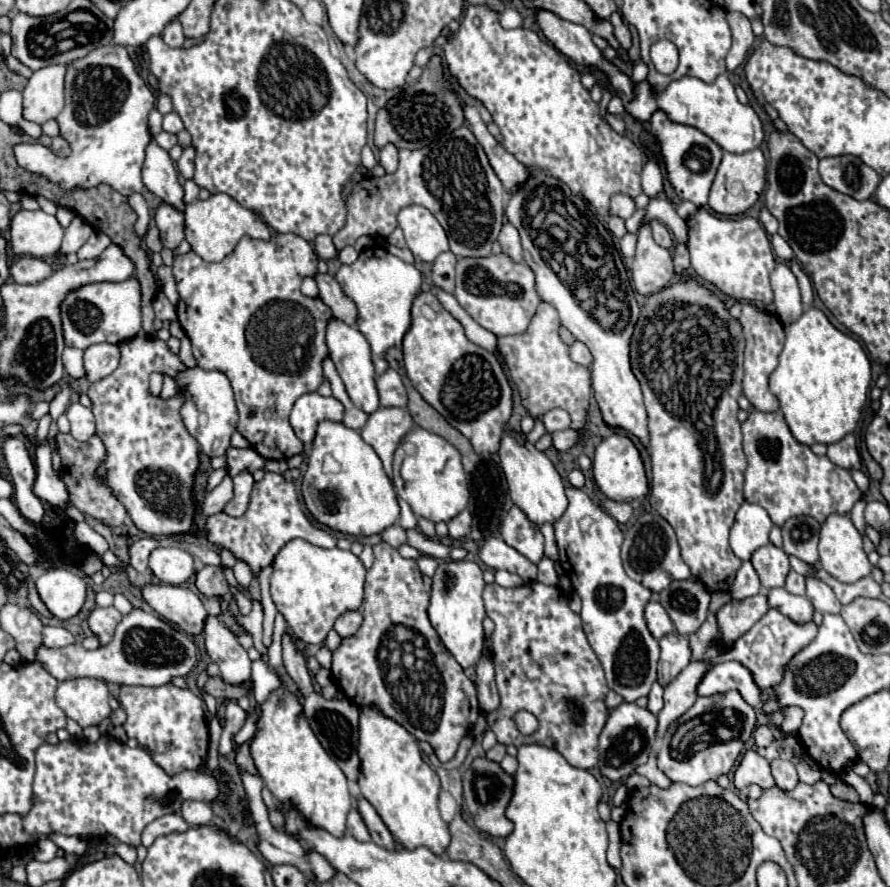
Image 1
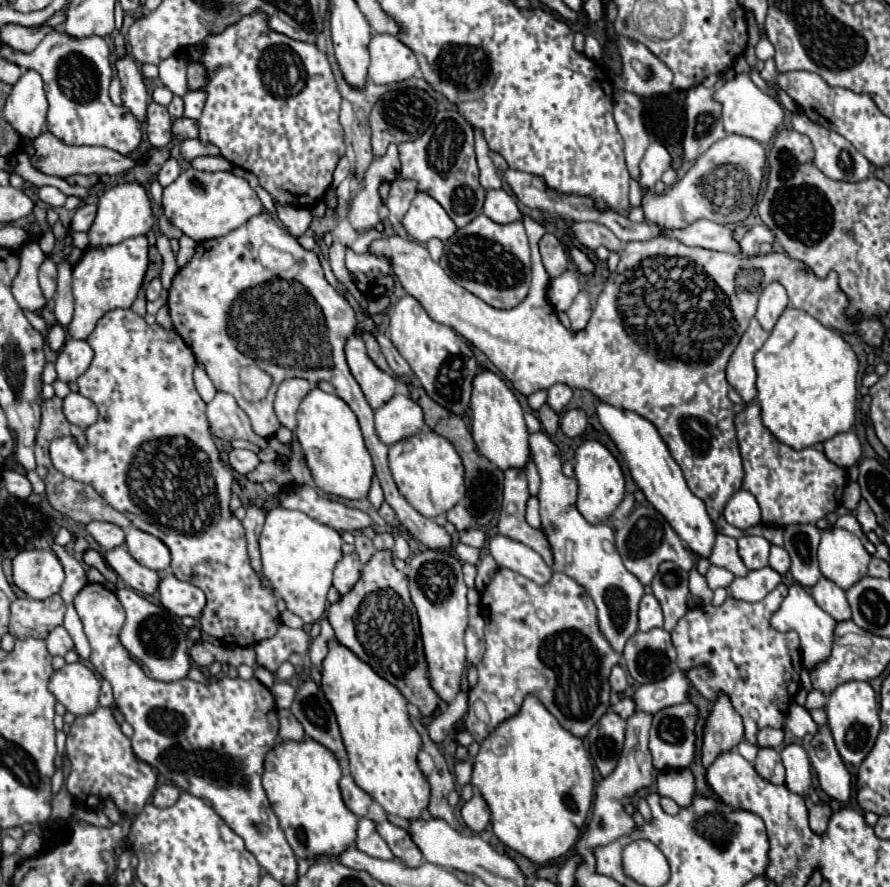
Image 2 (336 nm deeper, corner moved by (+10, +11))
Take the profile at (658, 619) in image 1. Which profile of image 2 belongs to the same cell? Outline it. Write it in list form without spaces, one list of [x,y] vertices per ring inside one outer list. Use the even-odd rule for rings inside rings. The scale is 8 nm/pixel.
[[[652,594],[642,596],[640,600],[640,610],[638,610],[638,628],[642,632],[648,632],[652,628],[660,628],[662,626],[662,610],[660,610],[660,602],[656,602],[656,598]]]

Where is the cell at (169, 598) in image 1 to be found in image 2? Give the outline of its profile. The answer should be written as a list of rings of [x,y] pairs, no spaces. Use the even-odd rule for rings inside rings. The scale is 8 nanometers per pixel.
[[[116,546],[108,552],[104,552],[106,564],[122,578],[122,582],[130,588],[134,588],[140,594],[154,594],[158,590],[158,572],[138,564],[126,546]]]

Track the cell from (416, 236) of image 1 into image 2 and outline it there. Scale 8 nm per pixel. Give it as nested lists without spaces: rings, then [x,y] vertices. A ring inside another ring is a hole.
[[[426,192],[416,194],[402,224],[406,232],[416,242],[422,242],[422,244],[426,244],[432,238],[448,240],[456,232],[456,224],[446,214],[446,210]]]

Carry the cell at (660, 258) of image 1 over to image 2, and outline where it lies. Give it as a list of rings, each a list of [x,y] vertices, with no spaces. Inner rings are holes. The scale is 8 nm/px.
[[[652,142],[640,162],[640,186],[644,188],[652,188],[654,182],[660,180],[660,176],[664,174],[664,170],[668,170],[672,164],[672,156],[666,150],[664,144],[660,142]]]

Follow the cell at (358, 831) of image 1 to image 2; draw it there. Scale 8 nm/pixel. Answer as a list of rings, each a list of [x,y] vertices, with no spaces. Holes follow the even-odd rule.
[[[344,774],[342,780],[340,780],[340,792],[342,792],[342,798],[346,802],[346,806],[356,814],[356,816],[366,816],[368,814],[368,806],[372,804],[372,798],[360,790],[356,786],[356,782],[352,780],[350,774]]]

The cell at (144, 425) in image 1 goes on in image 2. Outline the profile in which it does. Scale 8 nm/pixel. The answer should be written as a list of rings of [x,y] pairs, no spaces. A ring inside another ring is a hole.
[[[116,308],[116,310],[110,310],[106,312],[94,332],[86,338],[86,342],[90,344],[90,348],[94,350],[94,360],[90,364],[90,368],[78,378],[78,386],[80,386],[80,394],[84,394],[86,398],[90,398],[96,406],[98,406],[98,412],[100,412],[100,418],[96,424],[92,424],[88,430],[86,430],[86,438],[88,438],[88,444],[84,448],[78,448],[76,440],[74,438],[56,438],[50,442],[50,460],[54,464],[54,468],[58,472],[62,472],[66,478],[72,478],[72,480],[78,480],[78,482],[84,482],[84,484],[90,484],[112,508],[116,508],[118,512],[122,514],[134,514],[134,516],[128,516],[130,522],[160,538],[166,548],[170,550],[172,554],[172,562],[170,562],[170,570],[174,572],[174,576],[178,580],[188,580],[190,584],[198,586],[204,594],[206,594],[206,606],[200,614],[200,630],[218,638],[220,642],[224,644],[232,644],[232,646],[254,646],[258,644],[260,640],[266,640],[266,638],[272,638],[278,630],[278,608],[276,608],[276,594],[272,588],[268,586],[262,586],[260,582],[260,576],[252,570],[250,566],[250,558],[248,558],[248,550],[246,550],[246,536],[244,536],[244,526],[242,522],[232,514],[230,510],[230,496],[232,496],[232,482],[234,482],[234,476],[232,476],[232,470],[228,466],[224,466],[220,462],[220,452],[214,444],[214,438],[210,434],[210,428],[208,428],[208,418],[206,418],[206,404],[202,402],[200,394],[196,392],[194,388],[194,380],[192,380],[192,372],[194,372],[194,366],[196,366],[196,358],[192,354],[192,350],[186,346],[186,342],[176,334],[176,330],[164,330],[160,324],[146,324],[142,316],[134,314],[132,310],[122,310],[122,308]]]

